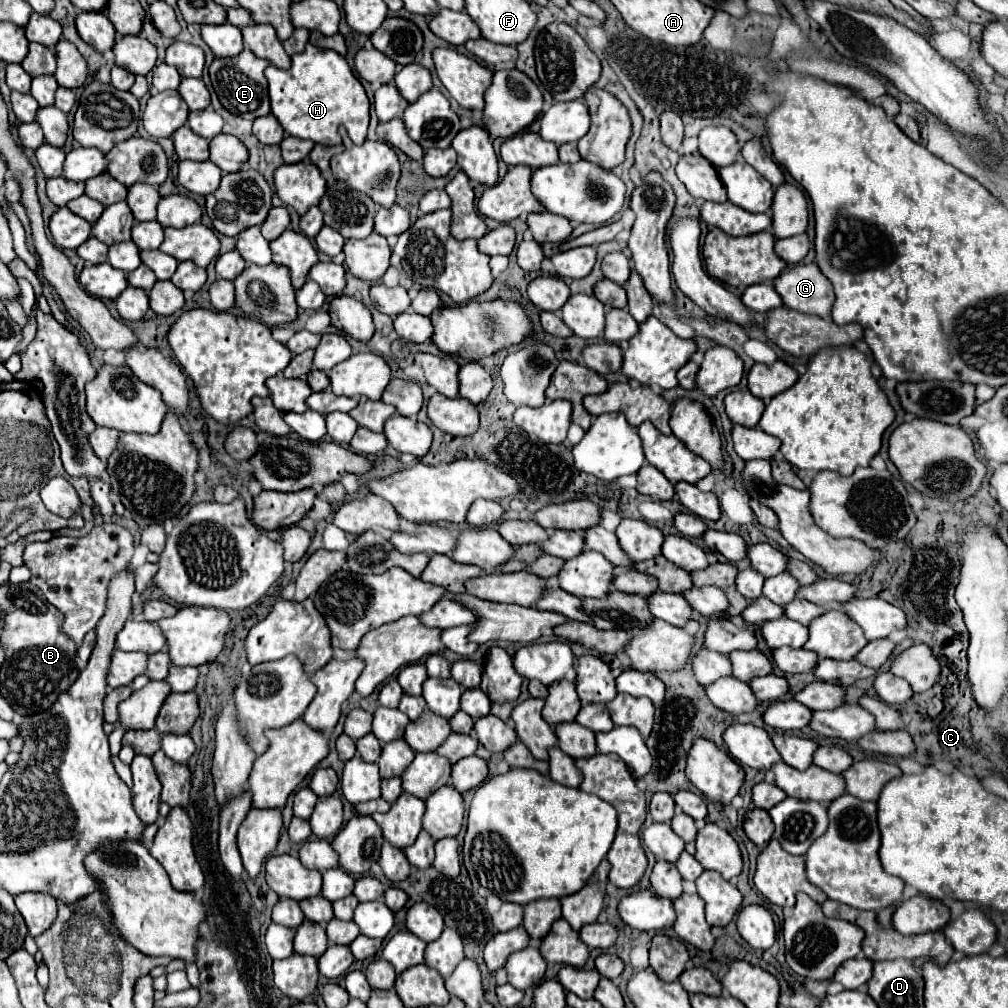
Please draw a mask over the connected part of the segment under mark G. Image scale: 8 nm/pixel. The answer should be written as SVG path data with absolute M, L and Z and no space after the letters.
M817 263L795 265L783 271L775 281L775 291L781 295L783 305L819 317L829 317L835 303L831 281L821 273Z

